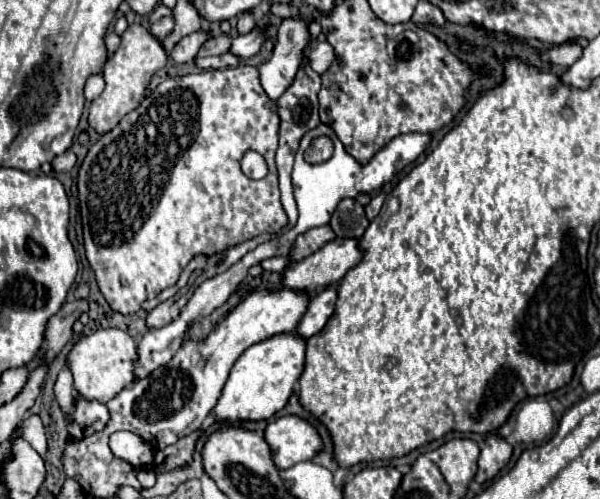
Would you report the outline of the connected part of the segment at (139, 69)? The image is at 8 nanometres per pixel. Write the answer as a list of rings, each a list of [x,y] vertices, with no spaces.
[[[133,23],[127,27],[127,31],[121,35],[121,45],[113,53],[113,57],[107,59],[103,67],[103,77],[105,77],[105,89],[103,93],[91,103],[89,109],[89,125],[97,133],[107,133],[111,131],[121,117],[125,117],[129,111],[133,111],[145,97],[147,85],[151,77],[161,71],[167,65],[167,53],[161,47],[161,43],[155,37],[141,37],[141,25]]]

